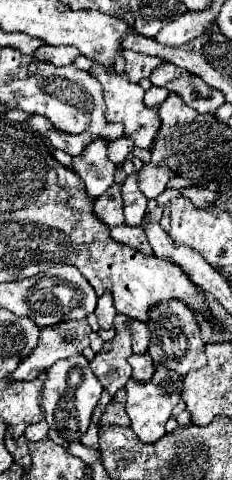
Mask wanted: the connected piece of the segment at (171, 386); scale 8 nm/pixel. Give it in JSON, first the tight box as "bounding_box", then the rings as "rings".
{"bounding_box":[126,368,180,444],"rings":[[[158,368],[152,376],[152,380],[148,384],[136,384],[134,380],[128,380],[126,384],[126,412],[130,416],[130,428],[136,432],[136,436],[144,442],[144,444],[154,444],[156,440],[160,440],[166,430],[166,422],[170,418],[172,408],[180,402],[180,376],[168,376],[168,372],[164,372],[164,368]]]}

